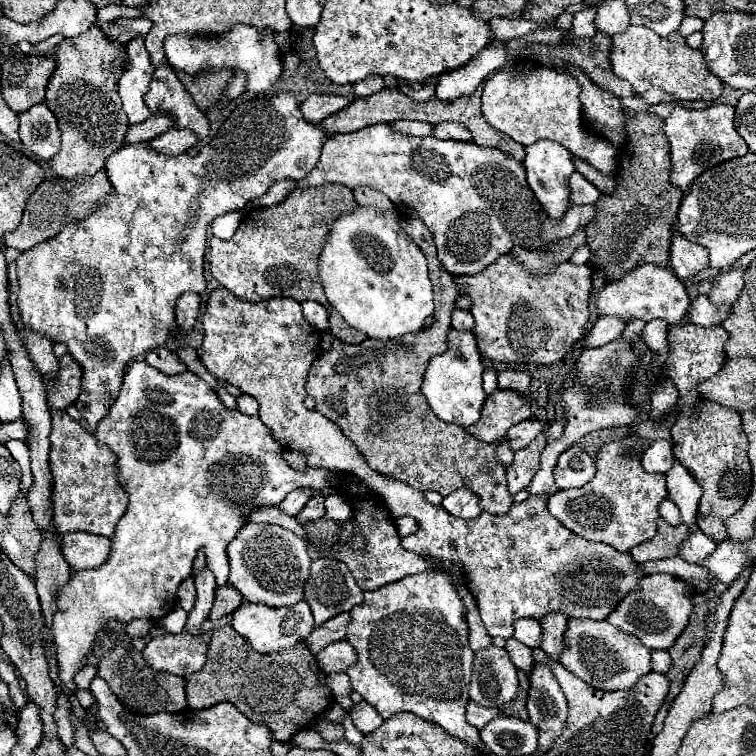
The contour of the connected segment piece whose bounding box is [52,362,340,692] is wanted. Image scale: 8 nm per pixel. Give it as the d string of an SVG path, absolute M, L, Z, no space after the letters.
M134 362L128 366L118 398L114 400L108 416L98 424L96 438L108 444L120 460L120 478L128 488L128 510L116 526L112 538L110 558L96 570L76 572L60 592L60 608L54 618L52 634L56 640L58 676L66 690L74 692L74 674L84 668L88 648L96 640L96 628L100 620L116 616L130 622L136 618L158 620L172 608L180 582L192 574L192 562L200 548L206 548L208 568L216 576L216 586L228 582L228 558L226 546L240 526L246 524L244 508L252 504L272 504L300 486L322 490L332 486L332 476L340 472L328 472L324 468L308 468L308 472L292 472L284 460L280 460L280 444L272 440L264 422L256 416L244 416L238 410L228 410L220 398L192 372L166 376L146 362Z

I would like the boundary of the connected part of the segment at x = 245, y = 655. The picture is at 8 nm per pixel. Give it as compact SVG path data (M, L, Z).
M226 624L212 632L204 668L186 678L186 702L194 710L230 702L252 722L268 726L274 740L288 742L296 732L310 728L316 716L332 704L332 692L326 686L326 674L320 674L316 658L304 642L288 652L262 656L252 652L250 644Z

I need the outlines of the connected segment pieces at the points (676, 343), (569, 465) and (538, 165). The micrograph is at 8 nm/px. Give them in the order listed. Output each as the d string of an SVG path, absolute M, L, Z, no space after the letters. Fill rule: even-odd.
M678 324L668 328L668 356L662 364L664 376L668 376L668 380L678 388L680 398L678 398L678 410L682 408L690 408L696 410L698 402L700 402L700 394L698 394L698 384L702 384L704 380L712 378L716 372L722 370L724 362L726 362L726 352L724 352L724 344L728 340L728 332L724 332L722 326L692 326L692 324Z
M572 446L566 452L562 452L558 458L558 464L554 468L556 486L560 490L580 488L592 480L594 472L596 472L596 466L590 454L584 452L580 446Z
M538 140L538 142L530 144L530 146L526 146L524 168L526 168L526 180L528 180L530 188L534 190L536 198L540 200L540 204L544 206L548 216L558 220L562 216L562 212L566 212L568 206L570 206L570 200L568 200L568 176L574 172L572 154L562 144L556 144L552 140Z

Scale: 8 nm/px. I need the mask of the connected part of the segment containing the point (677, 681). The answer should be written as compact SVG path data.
M702 592L694 594L692 602L694 602L694 610L692 610L688 626L678 636L676 644L672 648L668 648L668 652L672 656L672 668L668 670L668 678L670 678L670 692L666 698L668 702L672 702L680 694L684 680L692 672L694 664L700 660L702 648L706 644L706 640L704 640L706 638L706 622L704 620L708 620L706 594L702 594Z

